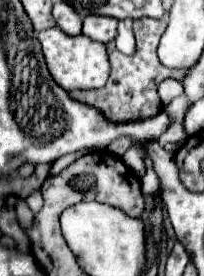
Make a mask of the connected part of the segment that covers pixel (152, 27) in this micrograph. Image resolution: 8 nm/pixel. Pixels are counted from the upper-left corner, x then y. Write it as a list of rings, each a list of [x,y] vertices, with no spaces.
[[[137,19],[133,21],[133,33],[137,39],[137,47],[133,55],[123,55],[119,51],[113,51],[109,55],[111,61],[111,75],[109,81],[103,89],[93,89],[93,91],[71,91],[69,97],[95,107],[99,113],[103,113],[103,117],[111,123],[123,123],[123,121],[137,121],[137,119],[149,119],[153,115],[157,115],[161,111],[161,99],[157,95],[157,87],[165,77],[175,77],[175,79],[183,79],[187,75],[187,71],[177,71],[177,69],[169,69],[165,65],[161,65],[161,61],[157,59],[157,45],[161,35],[165,33],[167,23],[163,19]]]

